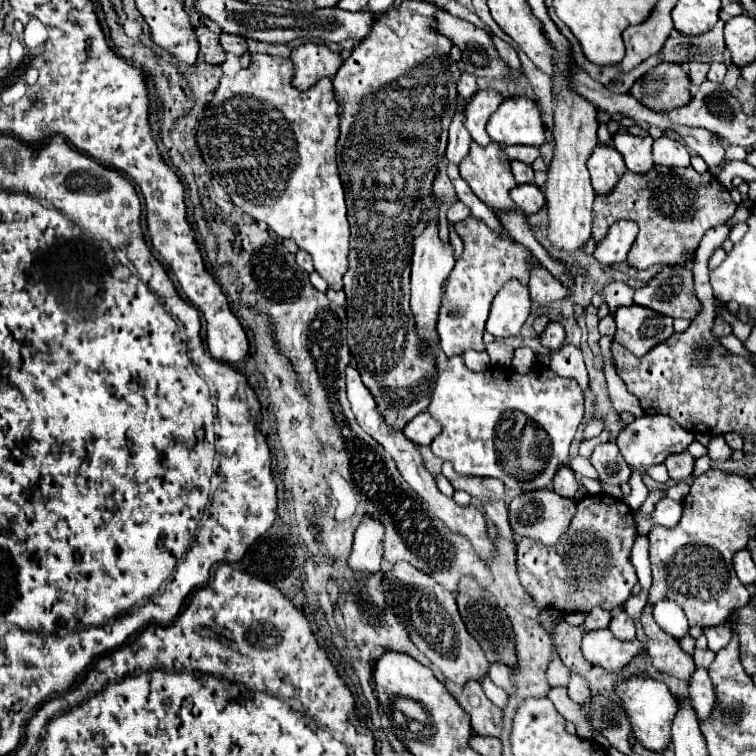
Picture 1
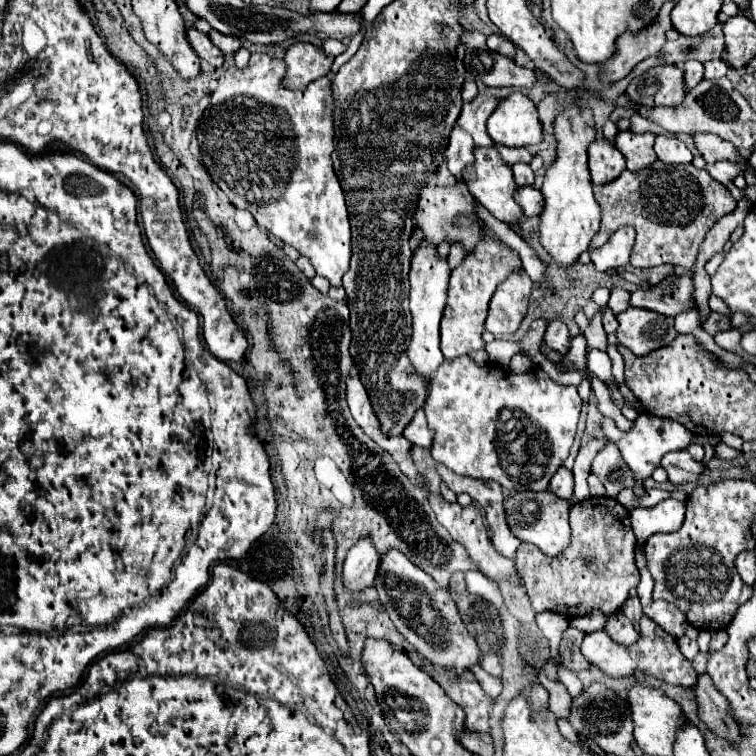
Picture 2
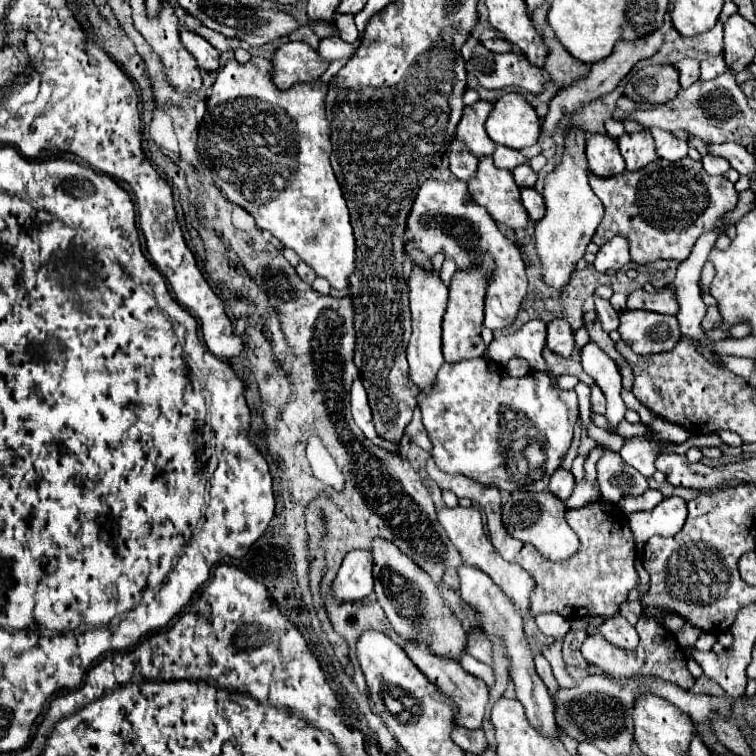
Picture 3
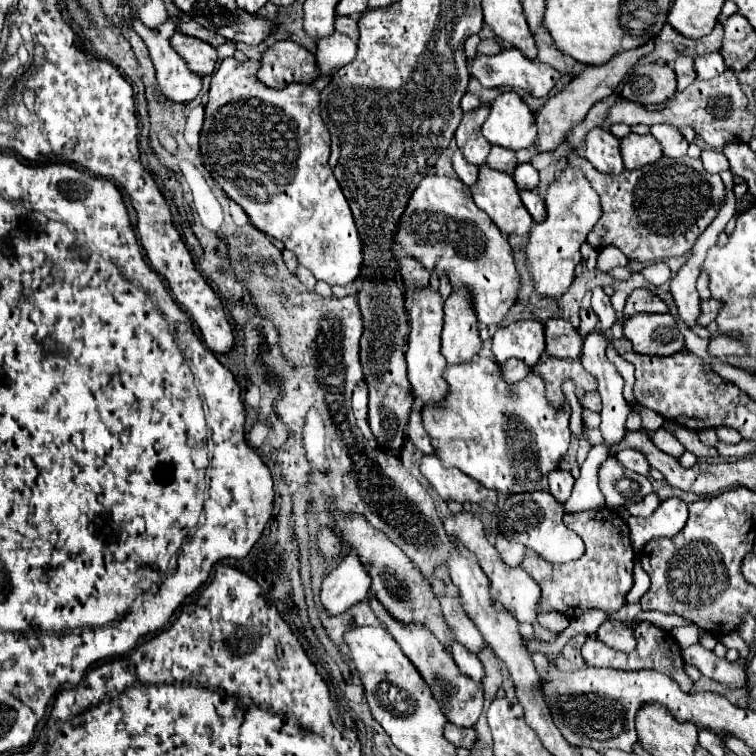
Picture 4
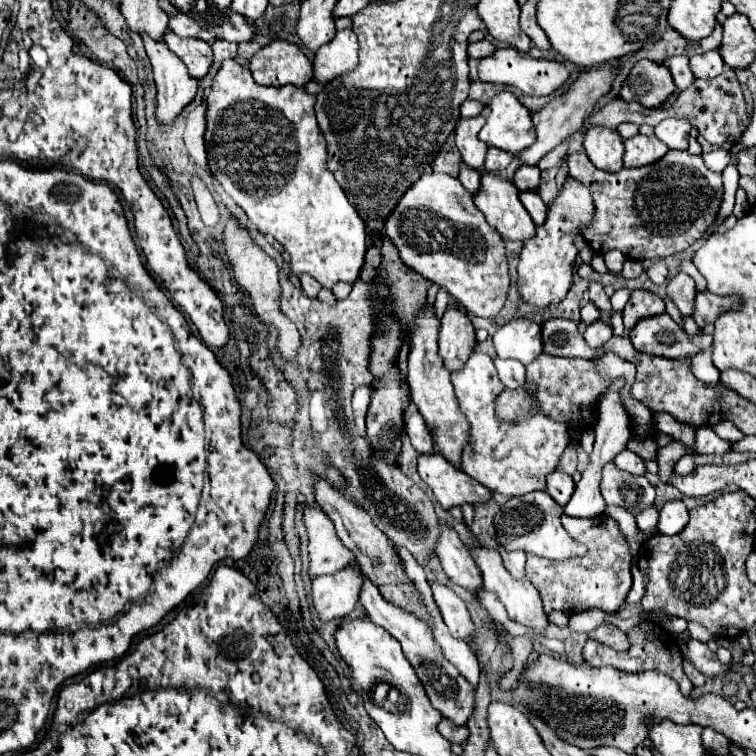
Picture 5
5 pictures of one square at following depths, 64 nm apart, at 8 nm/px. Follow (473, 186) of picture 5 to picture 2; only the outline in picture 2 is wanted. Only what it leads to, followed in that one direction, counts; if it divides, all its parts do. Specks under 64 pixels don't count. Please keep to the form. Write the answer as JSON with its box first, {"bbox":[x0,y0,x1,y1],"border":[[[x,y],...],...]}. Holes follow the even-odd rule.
{"bbox":[446,126,474,178],"border":[[[454,126],[450,140],[448,140],[448,148],[446,148],[446,160],[448,160],[448,170],[456,178],[460,178],[462,170],[474,160],[472,150],[474,150],[474,142],[470,140],[470,134]]]}

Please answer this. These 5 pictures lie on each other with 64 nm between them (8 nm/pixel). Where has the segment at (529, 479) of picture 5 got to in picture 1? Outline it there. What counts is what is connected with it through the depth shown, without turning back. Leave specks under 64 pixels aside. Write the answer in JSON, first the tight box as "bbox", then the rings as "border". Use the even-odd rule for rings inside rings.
{"bbox":[428,356,584,492],"border":[[[454,356],[448,360],[448,366],[446,370],[442,370],[436,378],[436,388],[434,388],[434,394],[432,394],[432,402],[430,402],[430,408],[428,412],[432,416],[436,416],[438,422],[442,422],[442,434],[434,438],[434,442],[430,444],[432,446],[432,452],[442,458],[442,460],[448,460],[454,464],[454,470],[458,474],[466,474],[466,476],[492,476],[492,478],[500,478],[506,488],[518,488],[522,492],[530,492],[530,490],[538,490],[538,488],[546,488],[550,486],[552,478],[554,478],[554,472],[556,468],[568,460],[568,448],[570,448],[570,442],[574,440],[574,434],[576,434],[576,428],[584,416],[584,394],[582,394],[582,388],[578,386],[576,380],[572,378],[560,378],[558,374],[554,374],[548,366],[544,364],[536,364],[528,374],[518,374],[516,370],[506,370],[504,366],[490,366],[488,370],[482,370],[482,372],[472,372],[472,370],[466,370],[464,362],[460,356]]]}

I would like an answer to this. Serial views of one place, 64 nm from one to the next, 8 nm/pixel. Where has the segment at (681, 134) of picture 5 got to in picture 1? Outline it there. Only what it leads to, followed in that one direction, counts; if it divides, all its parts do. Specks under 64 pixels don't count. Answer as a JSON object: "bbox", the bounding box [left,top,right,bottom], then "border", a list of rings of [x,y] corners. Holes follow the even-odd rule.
{"bbox":[652,138,690,168],"border":[[[658,138],[654,140],[652,146],[652,160],[656,166],[666,166],[666,168],[684,168],[690,164],[690,154],[686,146],[678,140],[672,138]]]}

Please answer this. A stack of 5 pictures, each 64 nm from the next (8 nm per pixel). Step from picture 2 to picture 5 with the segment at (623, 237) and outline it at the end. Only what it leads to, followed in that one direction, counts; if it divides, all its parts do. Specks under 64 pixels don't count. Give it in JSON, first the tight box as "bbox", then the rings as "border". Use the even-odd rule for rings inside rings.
{"bbox":[602,250,626,272],"border":[[[608,250],[608,252],[604,252],[602,256],[604,256],[606,268],[608,268],[610,272],[620,272],[620,270],[622,270],[622,264],[624,264],[624,260],[626,260],[626,256],[624,256],[622,252],[618,252],[618,250]]]}

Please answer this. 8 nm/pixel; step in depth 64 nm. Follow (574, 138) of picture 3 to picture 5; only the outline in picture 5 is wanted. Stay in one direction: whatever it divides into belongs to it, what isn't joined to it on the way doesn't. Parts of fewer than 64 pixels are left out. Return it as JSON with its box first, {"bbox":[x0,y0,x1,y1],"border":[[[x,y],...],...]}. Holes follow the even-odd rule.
{"bbox":[518,178,594,308],"border":[[[566,178],[562,190],[548,206],[548,218],[542,226],[536,226],[534,238],[530,238],[520,254],[518,274],[520,274],[520,294],[526,302],[546,308],[550,304],[558,304],[564,300],[572,286],[572,266],[578,258],[578,248],[574,246],[574,238],[582,234],[586,226],[590,226],[594,216],[594,200],[590,190],[574,178]]]}

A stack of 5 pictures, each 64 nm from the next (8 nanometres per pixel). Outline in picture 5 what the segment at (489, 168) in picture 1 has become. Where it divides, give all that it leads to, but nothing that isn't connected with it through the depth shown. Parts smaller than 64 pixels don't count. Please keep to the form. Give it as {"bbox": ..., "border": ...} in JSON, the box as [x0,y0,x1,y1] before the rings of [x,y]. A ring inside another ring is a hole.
{"bbox":[474,172,534,240],"border":[[[484,172],[480,188],[474,194],[474,204],[486,216],[488,224],[494,226],[504,240],[528,240],[534,236],[534,222],[518,198],[518,188],[496,174]]]}

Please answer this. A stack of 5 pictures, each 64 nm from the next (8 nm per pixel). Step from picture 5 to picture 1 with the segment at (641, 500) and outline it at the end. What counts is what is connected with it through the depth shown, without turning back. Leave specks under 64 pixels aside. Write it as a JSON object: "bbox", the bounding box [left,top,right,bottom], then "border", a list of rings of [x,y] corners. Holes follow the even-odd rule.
{"bbox":[590,442,630,486],"border":[[[606,442],[606,444],[596,446],[590,456],[590,462],[598,470],[598,474],[602,476],[602,480],[606,484],[618,486],[630,478],[630,468],[624,462],[624,458],[614,442]]]}

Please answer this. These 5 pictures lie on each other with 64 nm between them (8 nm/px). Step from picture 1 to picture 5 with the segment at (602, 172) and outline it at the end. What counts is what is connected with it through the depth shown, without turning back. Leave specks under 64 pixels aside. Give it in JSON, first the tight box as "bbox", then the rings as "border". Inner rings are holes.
{"bbox":[584,126,622,172],"border":[[[592,126],[588,128],[584,136],[584,148],[590,158],[590,162],[604,172],[618,172],[622,170],[622,138],[616,130],[604,128],[604,126]]]}

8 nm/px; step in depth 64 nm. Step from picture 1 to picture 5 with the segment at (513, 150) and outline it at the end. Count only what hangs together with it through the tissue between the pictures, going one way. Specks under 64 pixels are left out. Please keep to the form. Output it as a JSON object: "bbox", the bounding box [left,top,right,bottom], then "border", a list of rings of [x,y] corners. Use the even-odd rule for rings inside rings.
{"bbox":[484,148,512,172],"border":[[[488,148],[488,154],[486,154],[486,164],[484,168],[488,172],[498,172],[498,170],[504,170],[508,168],[508,164],[512,162],[512,154],[504,152],[504,150],[498,150],[498,148]]]}

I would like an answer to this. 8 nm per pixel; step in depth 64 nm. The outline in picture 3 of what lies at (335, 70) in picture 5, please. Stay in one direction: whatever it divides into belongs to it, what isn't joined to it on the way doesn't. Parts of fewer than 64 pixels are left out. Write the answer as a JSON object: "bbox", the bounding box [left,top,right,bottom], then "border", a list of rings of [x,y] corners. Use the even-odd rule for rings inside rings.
{"bbox":[318,36,354,62],"border":[[[332,36],[332,38],[322,38],[320,40],[320,48],[318,48],[320,56],[328,62],[334,62],[334,60],[340,60],[340,58],[348,58],[354,54],[354,48],[352,44],[344,42],[342,38],[338,36]]]}

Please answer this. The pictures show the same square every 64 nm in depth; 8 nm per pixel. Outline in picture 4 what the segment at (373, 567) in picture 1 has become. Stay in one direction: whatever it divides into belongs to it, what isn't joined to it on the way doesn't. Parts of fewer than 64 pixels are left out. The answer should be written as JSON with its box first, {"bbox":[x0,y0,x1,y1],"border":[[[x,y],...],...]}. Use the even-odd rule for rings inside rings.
{"bbox":[320,554,370,614],"border":[[[348,554],[322,582],[320,602],[330,614],[340,614],[356,602],[362,602],[370,592],[370,584],[370,574],[366,572],[358,554]]]}

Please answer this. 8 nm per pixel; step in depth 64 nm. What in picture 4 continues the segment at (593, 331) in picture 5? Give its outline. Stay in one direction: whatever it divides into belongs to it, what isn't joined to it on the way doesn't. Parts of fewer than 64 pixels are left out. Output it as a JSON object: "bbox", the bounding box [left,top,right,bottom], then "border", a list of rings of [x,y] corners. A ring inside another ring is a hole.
{"bbox":[564,332,630,512],"border":[[[592,332],[592,334],[588,334],[588,338],[584,338],[580,362],[582,362],[584,370],[590,372],[598,380],[598,392],[602,396],[602,412],[600,412],[600,416],[602,416],[602,424],[600,424],[602,436],[604,436],[606,442],[618,442],[626,434],[624,424],[626,424],[626,416],[630,414],[630,406],[628,406],[628,402],[622,396],[624,380],[618,374],[618,370],[614,368],[614,364],[608,362],[604,350],[606,350],[606,338],[604,338],[604,334],[602,332]],[[594,446],[582,464],[582,474],[574,484],[572,496],[564,504],[566,512],[598,510],[604,506],[602,492],[598,488],[598,466],[610,456],[608,446]]]}

